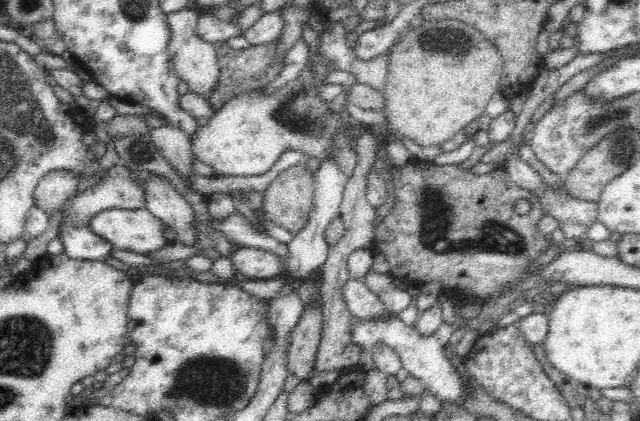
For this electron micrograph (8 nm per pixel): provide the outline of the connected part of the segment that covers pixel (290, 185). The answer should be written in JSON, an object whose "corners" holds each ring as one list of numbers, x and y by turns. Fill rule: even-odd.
{"corners":[[305,161,279,173,263,191,262,208,267,219,271,219,273,223,285,227,292,234,296,234,307,223,313,206,313,172,305,166]]}

